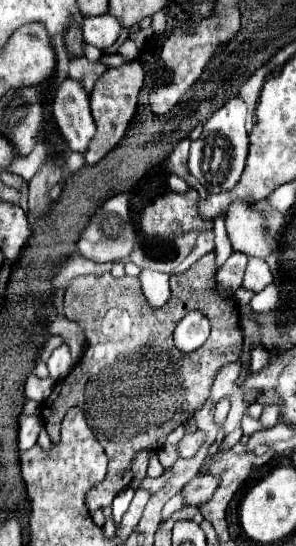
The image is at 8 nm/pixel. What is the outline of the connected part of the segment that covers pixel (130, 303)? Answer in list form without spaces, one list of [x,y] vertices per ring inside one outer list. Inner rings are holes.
[[[213,252],[205,254],[201,260],[197,260],[197,262],[195,262],[189,270],[185,270],[183,274],[171,276],[171,298],[169,298],[169,302],[167,302],[165,306],[161,306],[161,308],[153,308],[153,306],[147,304],[147,298],[145,298],[145,294],[143,294],[143,290],[141,290],[139,278],[131,278],[131,276],[113,278],[111,274],[103,274],[103,276],[81,276],[81,278],[75,278],[75,280],[67,286],[67,290],[65,290],[65,310],[63,310],[63,312],[65,312],[65,316],[67,316],[69,320],[75,320],[75,322],[83,324],[85,336],[87,336],[87,350],[85,350],[83,358],[75,364],[75,368],[71,370],[71,374],[69,374],[65,380],[61,380],[61,382],[55,384],[51,396],[43,402],[43,412],[41,412],[41,414],[43,414],[45,422],[47,422],[47,432],[49,432],[49,436],[51,436],[53,442],[59,440],[61,420],[63,420],[67,408],[71,408],[71,406],[81,406],[87,418],[103,418],[103,436],[107,436],[107,452],[111,452],[111,462],[109,462],[109,470],[107,470],[107,476],[105,476],[103,484],[97,484],[97,486],[87,494],[87,508],[89,508],[89,512],[93,514],[97,508],[107,508],[107,506],[113,502],[113,498],[115,498],[121,490],[125,490],[125,488],[131,484],[131,480],[133,480],[133,476],[131,476],[131,460],[133,460],[135,452],[141,452],[141,450],[159,450],[159,448],[165,444],[165,438],[167,438],[177,426],[185,424],[197,410],[201,410],[201,408],[205,406],[205,402],[207,402],[207,398],[209,398],[211,384],[213,384],[217,372],[219,372],[225,364],[239,362],[243,334],[241,334],[241,328],[239,328],[239,308],[237,308],[237,302],[233,302],[231,296],[227,298],[227,296],[221,296],[221,294],[217,292],[217,284],[215,284],[215,254],[213,254]],[[189,310],[199,310],[199,312],[203,312],[203,314],[209,318],[209,322],[211,322],[211,336],[207,338],[207,342],[205,342],[201,348],[197,348],[197,350],[193,350],[193,352],[187,354],[187,352],[179,352],[179,350],[171,344],[171,340],[173,340],[173,328],[177,326],[177,322],[179,322]]]

